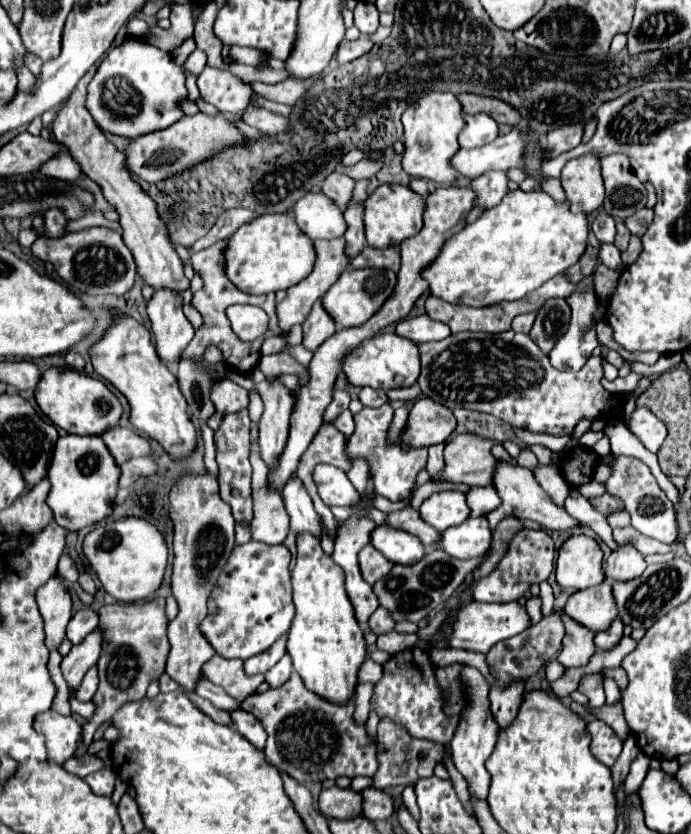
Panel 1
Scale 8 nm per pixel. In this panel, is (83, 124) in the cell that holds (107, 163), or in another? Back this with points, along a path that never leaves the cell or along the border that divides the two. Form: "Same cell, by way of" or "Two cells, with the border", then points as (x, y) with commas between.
Same cell, by way of (83, 148)

